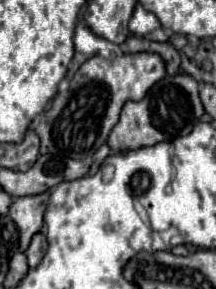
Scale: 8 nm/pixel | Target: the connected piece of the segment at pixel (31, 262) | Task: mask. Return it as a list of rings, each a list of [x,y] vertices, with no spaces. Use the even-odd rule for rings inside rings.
[[[38,232],[38,234],[34,234],[34,238],[32,238],[32,242],[30,242],[30,246],[28,246],[28,250],[26,250],[26,256],[28,256],[28,266],[30,268],[36,268],[38,266],[38,262],[42,260],[42,256],[44,256],[44,252],[46,252],[46,236],[42,234],[42,232]]]

